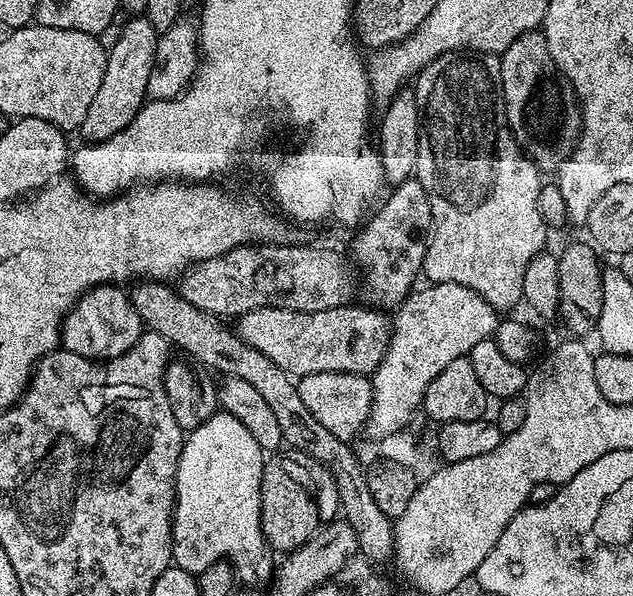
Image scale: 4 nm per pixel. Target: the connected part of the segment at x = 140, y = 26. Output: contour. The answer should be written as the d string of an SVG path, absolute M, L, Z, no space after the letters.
M143 14L133 15L124 24L124 29L116 36L112 48L107 49L108 61L102 74L102 82L96 88L94 102L90 102L90 110L86 110L86 118L82 118L78 132L88 142L105 140L130 126L138 114L138 110L148 100L146 82L150 82L150 70L154 70L156 61L156 27Z

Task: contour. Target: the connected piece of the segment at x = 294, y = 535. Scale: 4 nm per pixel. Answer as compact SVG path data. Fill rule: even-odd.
M280 450L265 459L260 487L260 525L269 549L287 554L301 548L324 525L333 523L340 511L338 489L326 465L293 450Z

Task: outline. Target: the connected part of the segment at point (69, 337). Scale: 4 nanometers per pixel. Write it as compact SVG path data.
M99 284L69 310L60 330L60 339L63 351L73 352L87 360L113 360L136 345L141 331L142 325L131 295L123 287Z

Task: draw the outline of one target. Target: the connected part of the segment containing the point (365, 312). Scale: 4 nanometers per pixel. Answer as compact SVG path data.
M349 302L317 312L259 308L239 316L234 331L293 378L323 372L353 372L368 376L376 371L388 349L390 320L383 311L371 306L355 308L354 305Z

